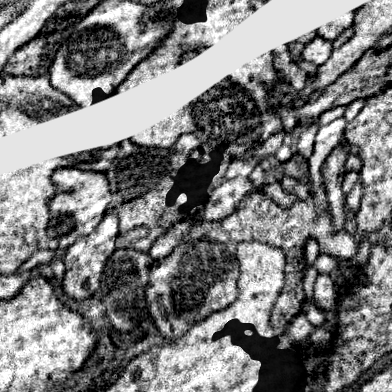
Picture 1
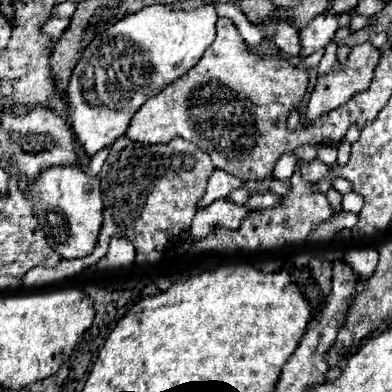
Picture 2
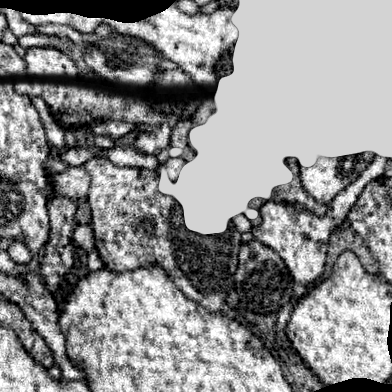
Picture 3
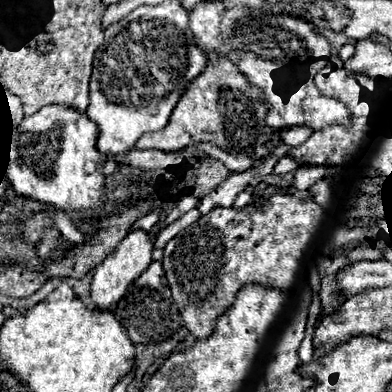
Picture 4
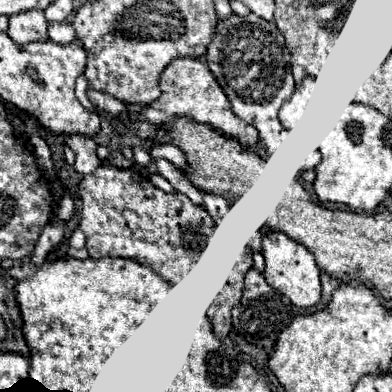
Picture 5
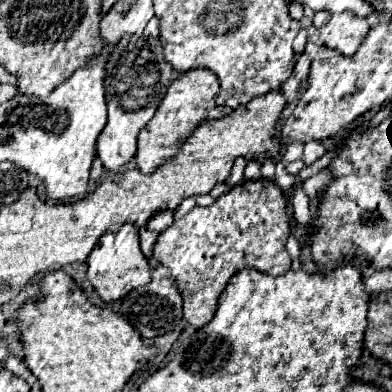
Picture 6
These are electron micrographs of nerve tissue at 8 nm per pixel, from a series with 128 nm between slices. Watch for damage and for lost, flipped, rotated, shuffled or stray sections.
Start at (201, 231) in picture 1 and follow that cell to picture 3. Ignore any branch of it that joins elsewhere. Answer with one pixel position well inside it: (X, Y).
(135, 219)

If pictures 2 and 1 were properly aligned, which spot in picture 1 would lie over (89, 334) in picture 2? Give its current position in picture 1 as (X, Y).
(101, 373)

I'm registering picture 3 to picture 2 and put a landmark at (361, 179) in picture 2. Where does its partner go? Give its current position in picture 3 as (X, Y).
(35, 144)

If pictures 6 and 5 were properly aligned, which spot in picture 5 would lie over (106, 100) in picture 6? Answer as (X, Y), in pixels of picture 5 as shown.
(278, 95)

